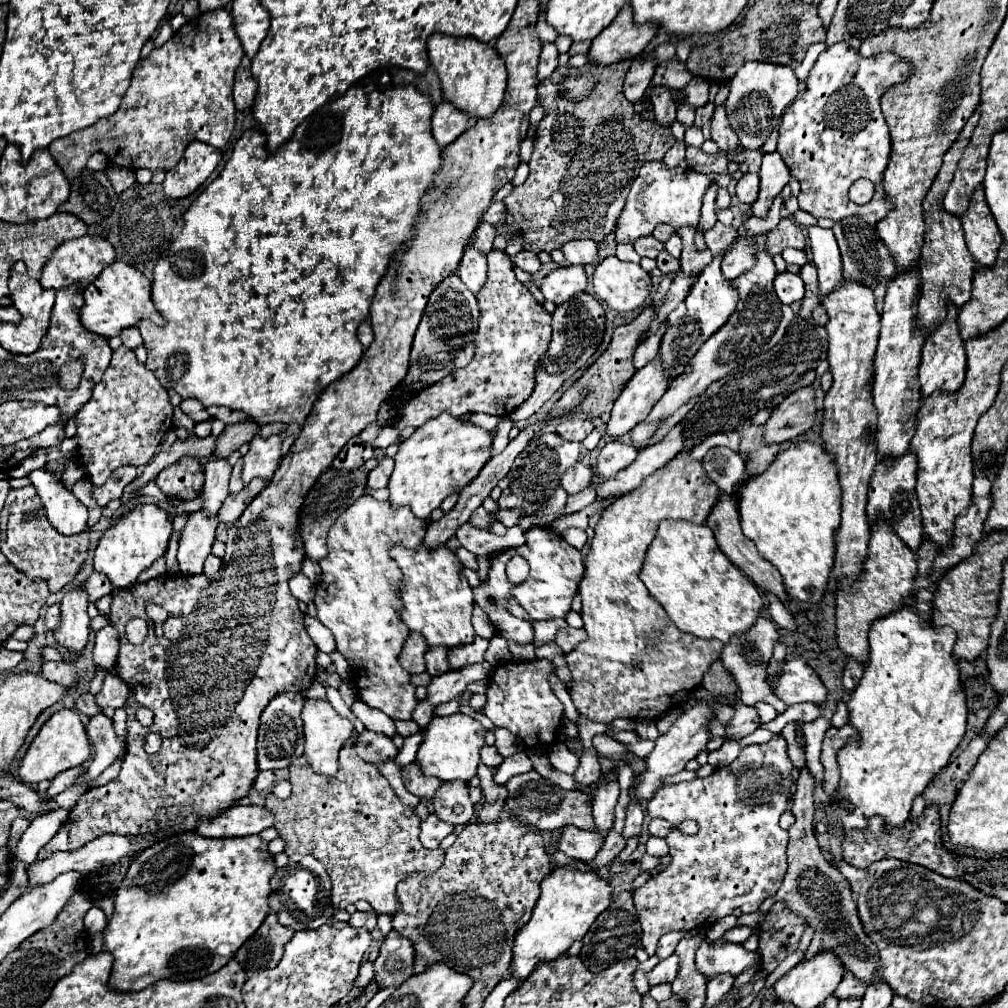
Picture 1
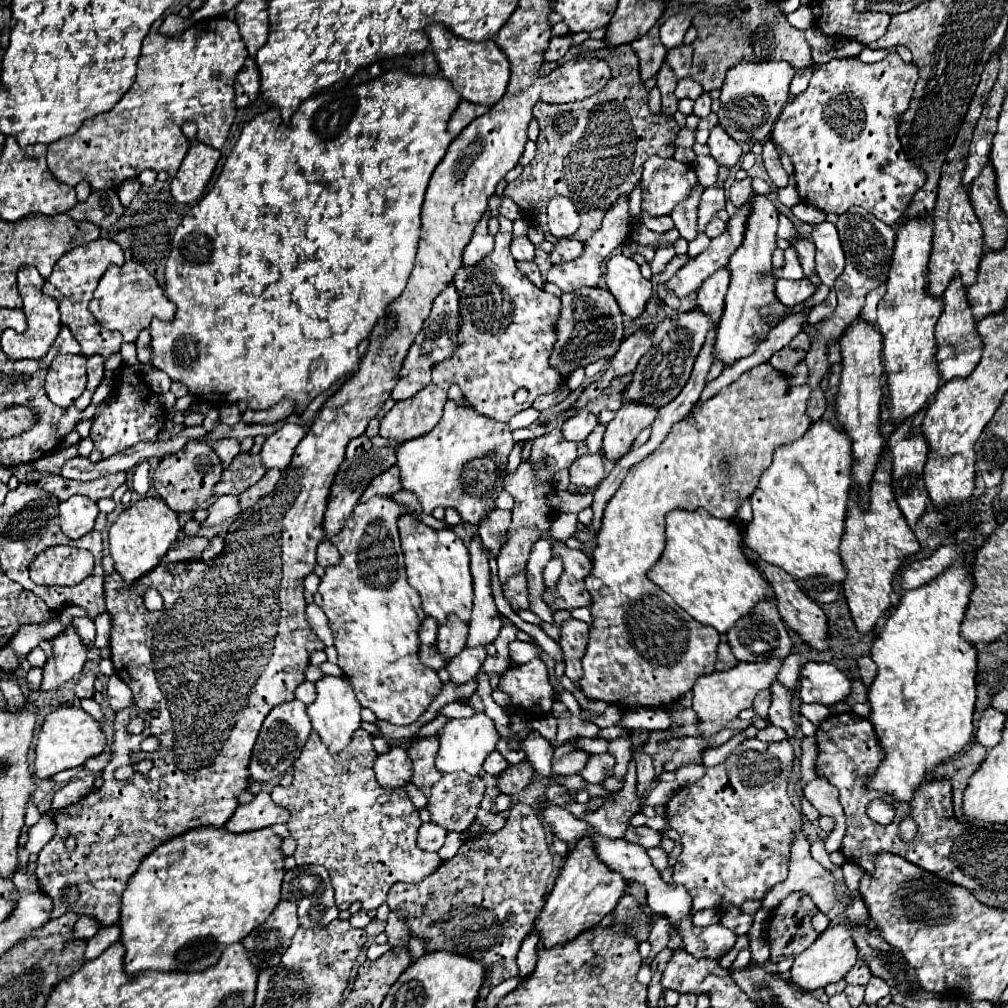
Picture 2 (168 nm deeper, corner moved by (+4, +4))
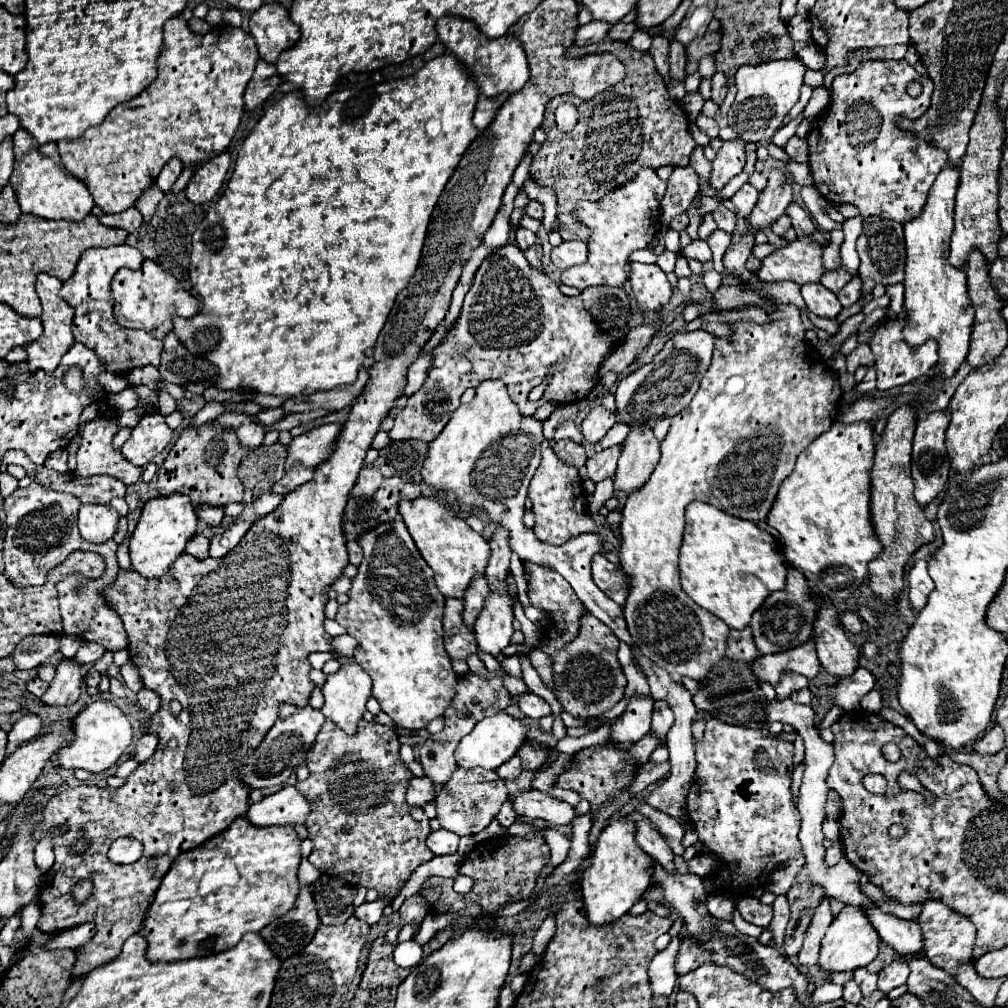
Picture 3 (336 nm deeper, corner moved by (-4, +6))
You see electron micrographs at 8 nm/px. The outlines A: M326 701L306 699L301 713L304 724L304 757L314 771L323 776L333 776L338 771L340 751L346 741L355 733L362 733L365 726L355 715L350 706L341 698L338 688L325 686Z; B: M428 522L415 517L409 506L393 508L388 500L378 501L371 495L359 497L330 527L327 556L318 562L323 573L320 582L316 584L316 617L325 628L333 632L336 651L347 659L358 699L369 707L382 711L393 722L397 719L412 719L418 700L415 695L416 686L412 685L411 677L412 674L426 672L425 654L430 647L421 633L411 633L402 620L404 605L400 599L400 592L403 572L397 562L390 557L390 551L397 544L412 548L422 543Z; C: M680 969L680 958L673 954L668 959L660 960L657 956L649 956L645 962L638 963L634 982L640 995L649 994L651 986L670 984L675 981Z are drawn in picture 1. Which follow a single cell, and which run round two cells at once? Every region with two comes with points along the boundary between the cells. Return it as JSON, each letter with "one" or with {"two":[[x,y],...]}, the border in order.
{"A":{"two":[[328,700],[342,716],[346,716],[351,721],[355,732]]},"B":{"two":[[411,633],[403,644],[398,661],[412,673]]},"C":{"two":[[660,960],[647,974],[648,981],[652,985]]}}

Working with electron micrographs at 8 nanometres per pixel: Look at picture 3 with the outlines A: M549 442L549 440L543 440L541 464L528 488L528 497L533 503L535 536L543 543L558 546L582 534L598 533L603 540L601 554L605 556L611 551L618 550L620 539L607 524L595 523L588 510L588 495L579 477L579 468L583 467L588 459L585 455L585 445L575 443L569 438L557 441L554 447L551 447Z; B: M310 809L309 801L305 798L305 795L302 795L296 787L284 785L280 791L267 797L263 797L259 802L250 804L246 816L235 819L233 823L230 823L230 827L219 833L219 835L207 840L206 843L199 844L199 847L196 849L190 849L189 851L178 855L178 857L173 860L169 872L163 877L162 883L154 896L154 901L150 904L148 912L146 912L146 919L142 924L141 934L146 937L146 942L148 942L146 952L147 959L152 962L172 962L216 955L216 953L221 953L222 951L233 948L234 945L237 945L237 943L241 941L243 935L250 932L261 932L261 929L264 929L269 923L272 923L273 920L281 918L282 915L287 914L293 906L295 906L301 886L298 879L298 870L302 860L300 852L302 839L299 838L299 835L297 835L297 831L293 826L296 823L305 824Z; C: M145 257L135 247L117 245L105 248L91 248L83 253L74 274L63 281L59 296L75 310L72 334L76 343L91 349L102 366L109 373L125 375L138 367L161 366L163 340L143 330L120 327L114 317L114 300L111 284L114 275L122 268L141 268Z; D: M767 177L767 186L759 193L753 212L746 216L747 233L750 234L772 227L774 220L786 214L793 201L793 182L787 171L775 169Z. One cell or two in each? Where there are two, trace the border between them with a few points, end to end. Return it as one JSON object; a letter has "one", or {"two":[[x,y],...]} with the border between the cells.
{"A":{"two":[[552,447],[552,451],[562,461],[578,468]]},"B":{"two":[[245,817],[256,826],[293,825]]},"C":"one","D":"one"}

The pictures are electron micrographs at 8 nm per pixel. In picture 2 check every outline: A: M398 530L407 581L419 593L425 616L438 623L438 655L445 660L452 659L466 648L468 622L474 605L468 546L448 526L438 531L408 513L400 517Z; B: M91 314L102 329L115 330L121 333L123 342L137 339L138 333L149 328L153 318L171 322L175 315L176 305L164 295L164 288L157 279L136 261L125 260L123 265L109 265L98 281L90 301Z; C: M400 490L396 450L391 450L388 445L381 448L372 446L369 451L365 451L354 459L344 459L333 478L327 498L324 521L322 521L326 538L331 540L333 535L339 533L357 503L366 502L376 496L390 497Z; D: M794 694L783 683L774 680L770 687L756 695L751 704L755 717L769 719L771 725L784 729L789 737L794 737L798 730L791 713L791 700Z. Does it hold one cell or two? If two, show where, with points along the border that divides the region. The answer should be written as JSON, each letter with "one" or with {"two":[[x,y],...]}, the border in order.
{"A":{"two":[[467,622],[455,615],[451,615],[443,624],[438,626]]},"B":"one","C":{"two":[[395,464],[380,472],[368,483],[362,492],[360,501]]},"D":{"two":[[768,687],[771,694],[767,711],[768,718]]}}

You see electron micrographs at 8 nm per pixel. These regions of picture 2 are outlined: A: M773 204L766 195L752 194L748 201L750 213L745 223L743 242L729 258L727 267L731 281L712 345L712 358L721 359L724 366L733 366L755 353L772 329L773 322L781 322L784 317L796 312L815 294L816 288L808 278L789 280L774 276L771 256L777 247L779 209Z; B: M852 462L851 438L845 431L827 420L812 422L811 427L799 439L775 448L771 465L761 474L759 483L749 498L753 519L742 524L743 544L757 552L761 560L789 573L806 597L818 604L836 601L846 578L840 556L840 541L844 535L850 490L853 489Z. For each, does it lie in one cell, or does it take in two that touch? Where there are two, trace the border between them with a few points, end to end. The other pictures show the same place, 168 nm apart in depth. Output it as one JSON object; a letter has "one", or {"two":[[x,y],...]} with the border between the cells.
{"A":{"two":[[778,278],[774,282],[774,295],[783,304],[798,307]]},"B":"one"}

